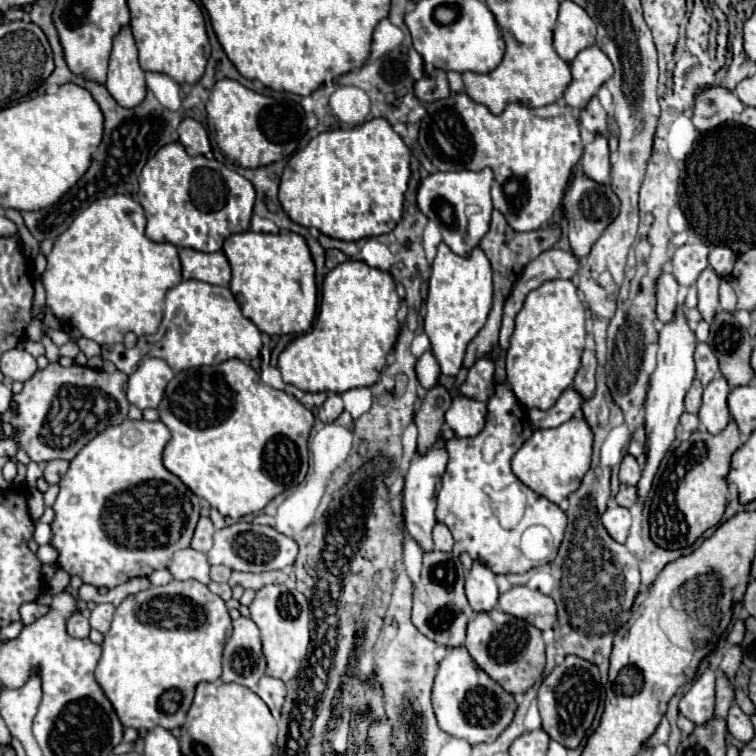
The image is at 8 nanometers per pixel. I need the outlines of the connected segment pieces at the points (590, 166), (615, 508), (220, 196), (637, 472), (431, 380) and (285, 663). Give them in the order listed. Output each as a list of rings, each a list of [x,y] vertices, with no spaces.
[[[597,135],[593,143],[589,143],[581,157],[581,171],[585,177],[599,181],[599,185],[609,185],[611,181],[611,165],[609,165],[609,147],[607,137]]]
[[[613,499],[609,501],[607,511],[601,517],[603,527],[607,529],[607,533],[617,541],[617,543],[625,543],[627,535],[629,535],[629,527],[631,527],[631,515],[629,509],[619,507]]]
[[[169,143],[159,149],[139,175],[139,203],[147,215],[147,237],[151,241],[173,243],[175,247],[191,247],[205,253],[221,251],[223,241],[233,233],[249,229],[255,189],[239,173],[221,163],[185,153],[183,145]]]
[[[625,455],[623,463],[621,463],[621,471],[619,471],[619,481],[621,485],[637,485],[641,477],[641,467],[637,465],[635,457]]]
[[[431,351],[423,353],[423,355],[419,357],[419,361],[417,361],[417,379],[419,379],[421,387],[423,387],[423,389],[431,389],[431,385],[437,385],[439,375],[441,375],[439,363],[437,363],[437,359],[433,357],[433,353],[431,353]]]
[[[265,585],[263,589],[257,591],[257,597],[249,605],[249,611],[251,611],[251,619],[261,631],[263,655],[267,659],[267,675],[281,679],[281,681],[289,681],[291,677],[295,677],[295,673],[299,673],[301,663],[307,655],[307,647],[309,647],[309,601],[307,597],[303,597],[303,593],[299,593],[297,589],[289,589],[287,585]]]

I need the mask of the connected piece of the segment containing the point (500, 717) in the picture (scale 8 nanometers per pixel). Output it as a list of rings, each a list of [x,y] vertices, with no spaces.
[[[465,647],[449,649],[447,657],[441,661],[434,679],[431,700],[439,727],[451,737],[463,739],[469,745],[495,741],[495,737],[503,733],[515,715],[513,695],[503,691],[499,683],[481,671]]]

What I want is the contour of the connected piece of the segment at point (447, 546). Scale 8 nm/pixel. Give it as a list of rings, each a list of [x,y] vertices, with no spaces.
[[[437,523],[435,529],[433,529],[433,541],[435,541],[435,549],[437,551],[451,551],[453,549],[453,535],[441,523]]]

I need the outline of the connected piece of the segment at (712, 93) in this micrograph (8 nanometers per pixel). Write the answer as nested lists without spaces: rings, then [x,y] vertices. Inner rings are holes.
[[[709,87],[701,91],[695,101],[695,117],[693,123],[697,131],[709,131],[727,119],[733,119],[745,109],[745,105],[727,89]]]

